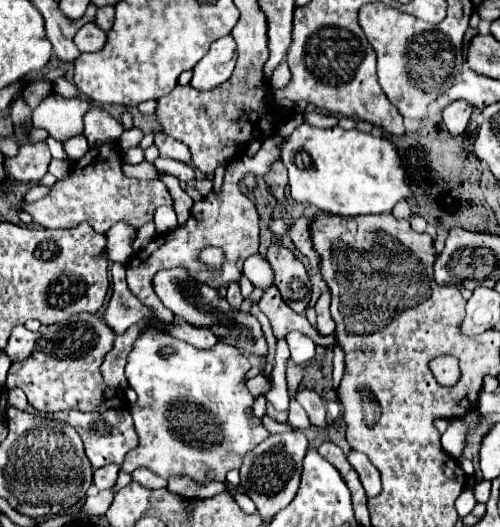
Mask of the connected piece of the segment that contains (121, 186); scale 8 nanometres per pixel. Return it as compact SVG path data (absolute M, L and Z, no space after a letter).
M102 143L90 147L84 157L80 157L66 179L56 181L50 195L34 203L20 203L20 209L32 215L32 221L46 229L68 229L88 223L96 233L108 233L108 229L124 221L136 229L152 221L154 209L160 205L172 205L172 197L164 183L160 181L138 181L130 179L122 171L122 157L116 143Z

